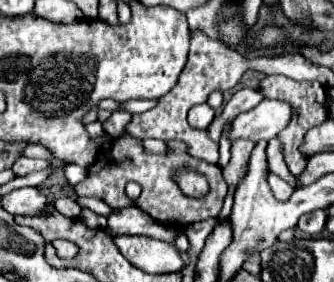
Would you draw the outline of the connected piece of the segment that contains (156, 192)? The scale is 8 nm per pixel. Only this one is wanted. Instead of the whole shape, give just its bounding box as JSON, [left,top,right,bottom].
[74,135,228,227]

